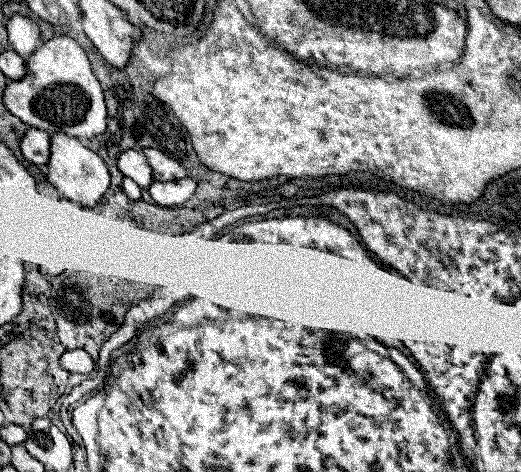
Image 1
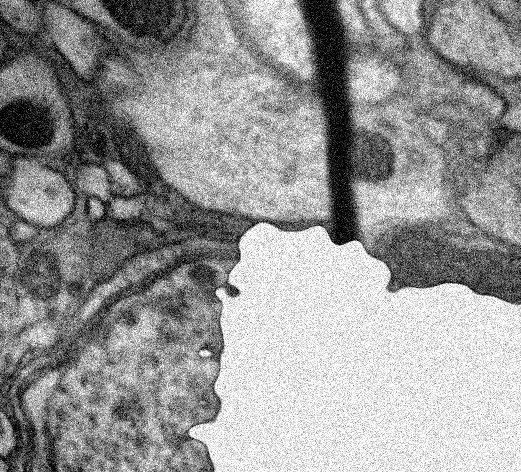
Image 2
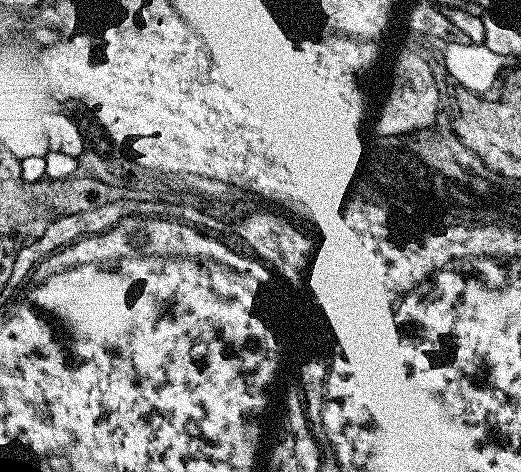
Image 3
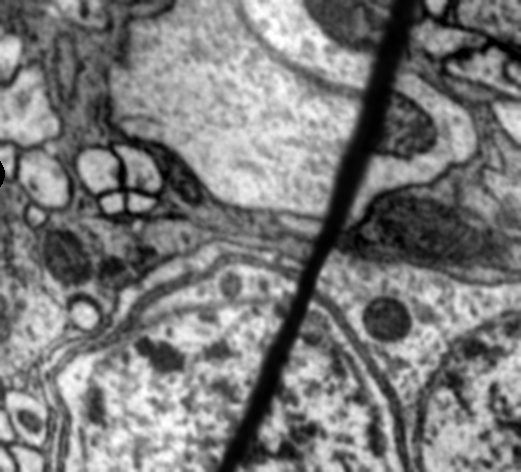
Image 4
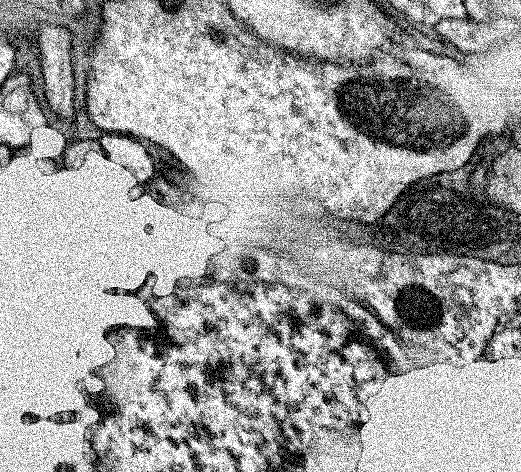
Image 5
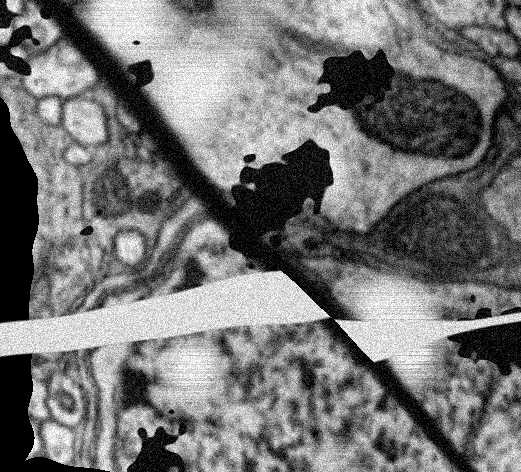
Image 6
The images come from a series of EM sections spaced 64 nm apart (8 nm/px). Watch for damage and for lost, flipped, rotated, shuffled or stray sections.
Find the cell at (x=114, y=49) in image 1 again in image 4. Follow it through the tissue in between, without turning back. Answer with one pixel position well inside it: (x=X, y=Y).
(x=79, y=7)

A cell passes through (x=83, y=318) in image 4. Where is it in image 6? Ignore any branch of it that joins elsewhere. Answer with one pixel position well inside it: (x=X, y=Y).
(x=131, y=248)

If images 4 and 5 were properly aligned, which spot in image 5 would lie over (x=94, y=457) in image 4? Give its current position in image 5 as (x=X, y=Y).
(x=99, y=448)

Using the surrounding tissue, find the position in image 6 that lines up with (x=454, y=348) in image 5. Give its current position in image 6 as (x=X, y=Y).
(x=453, y=388)

